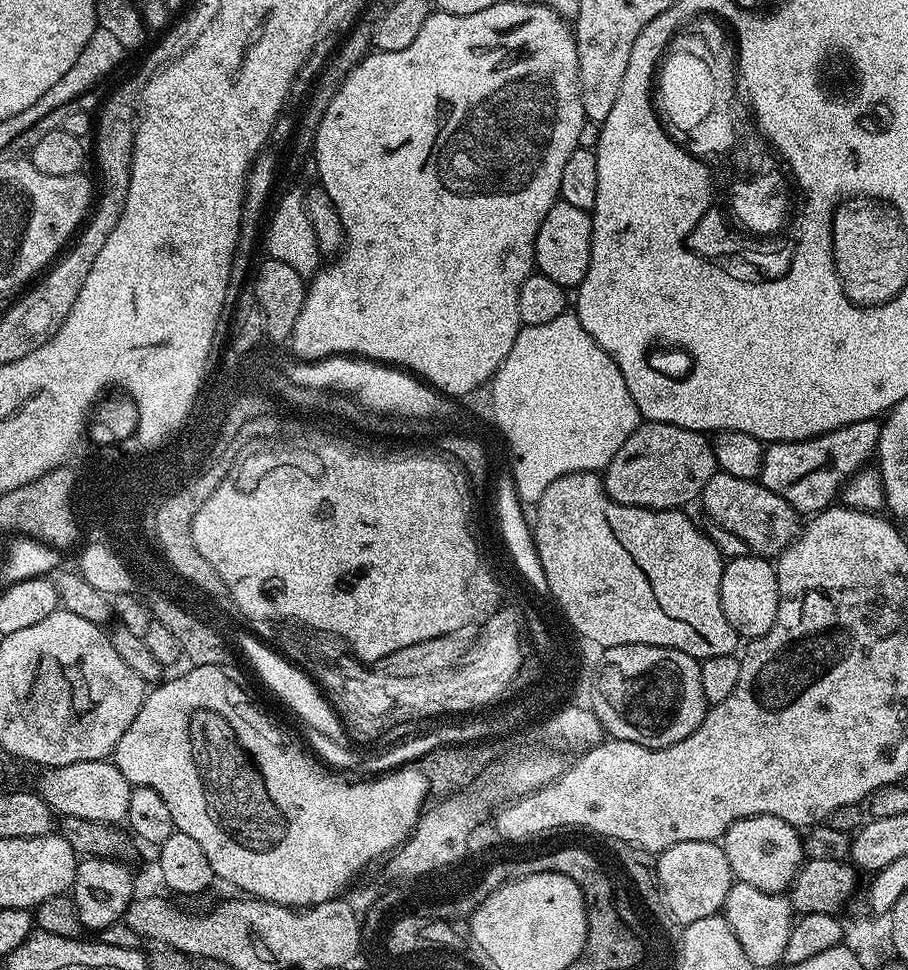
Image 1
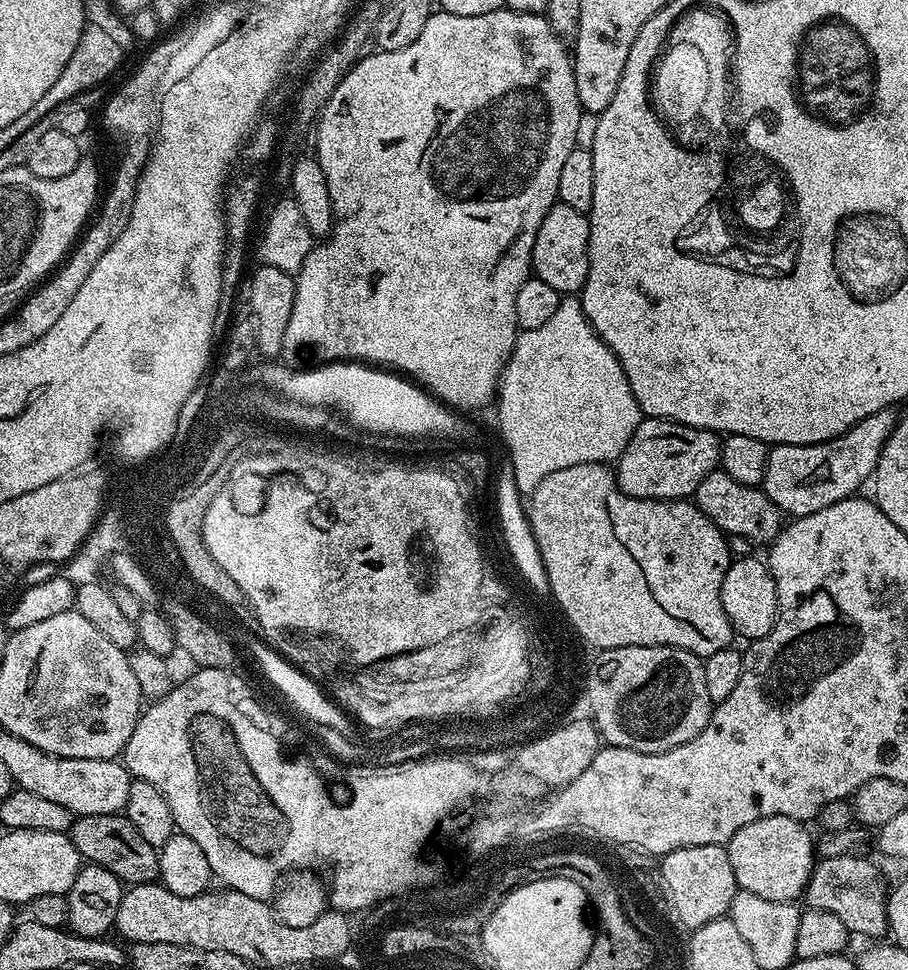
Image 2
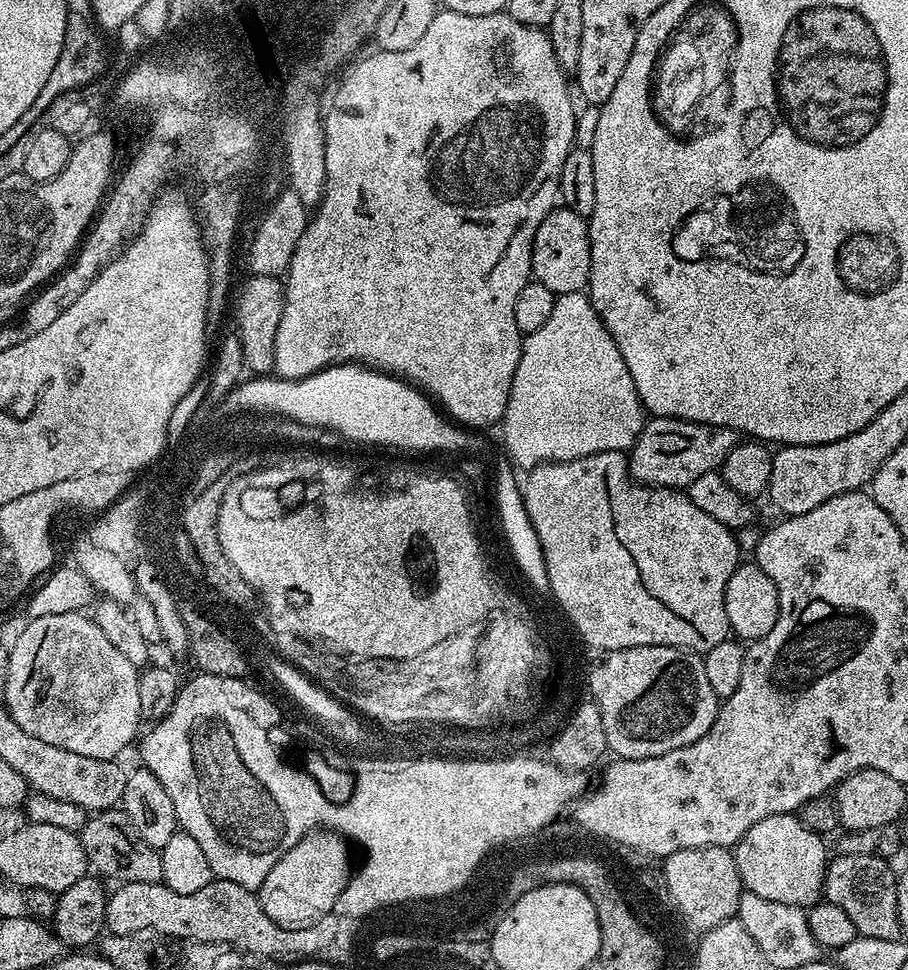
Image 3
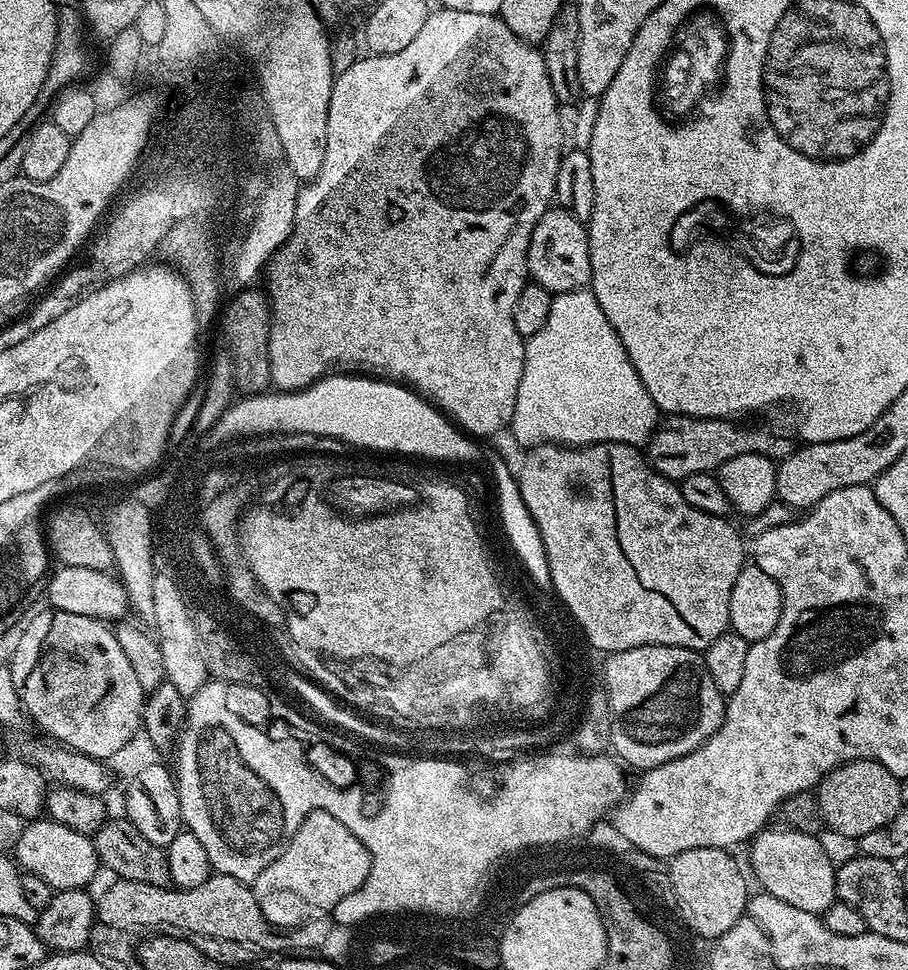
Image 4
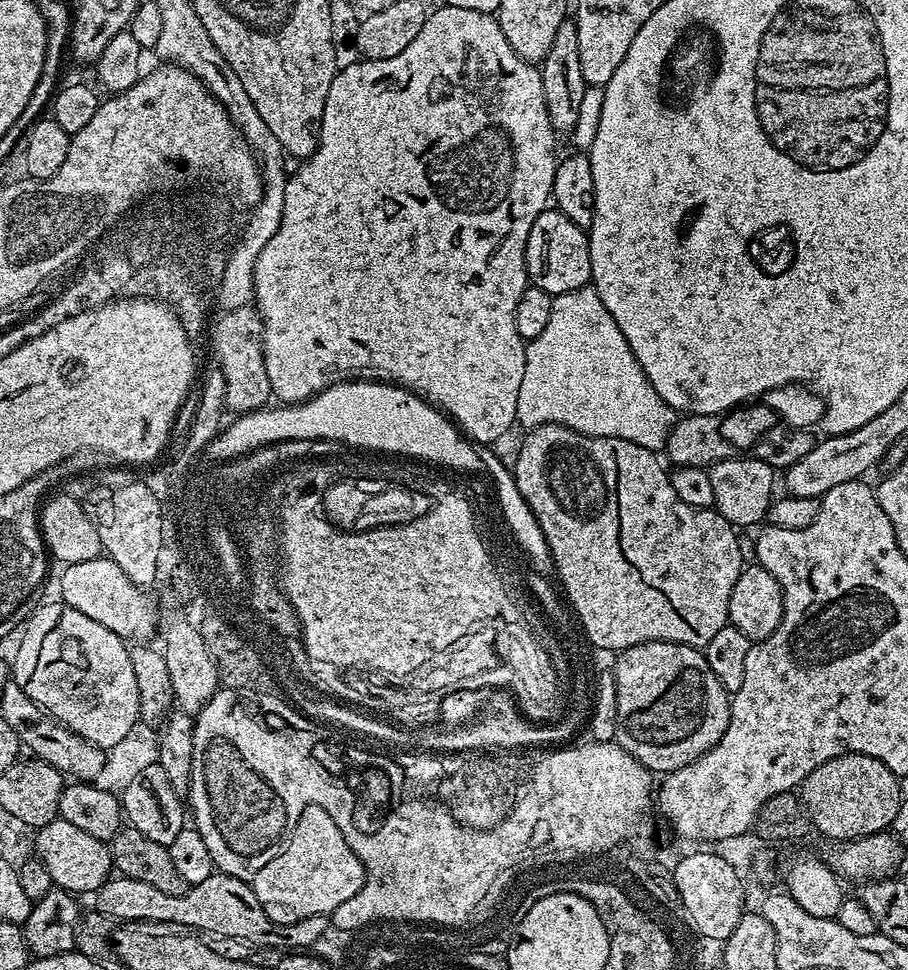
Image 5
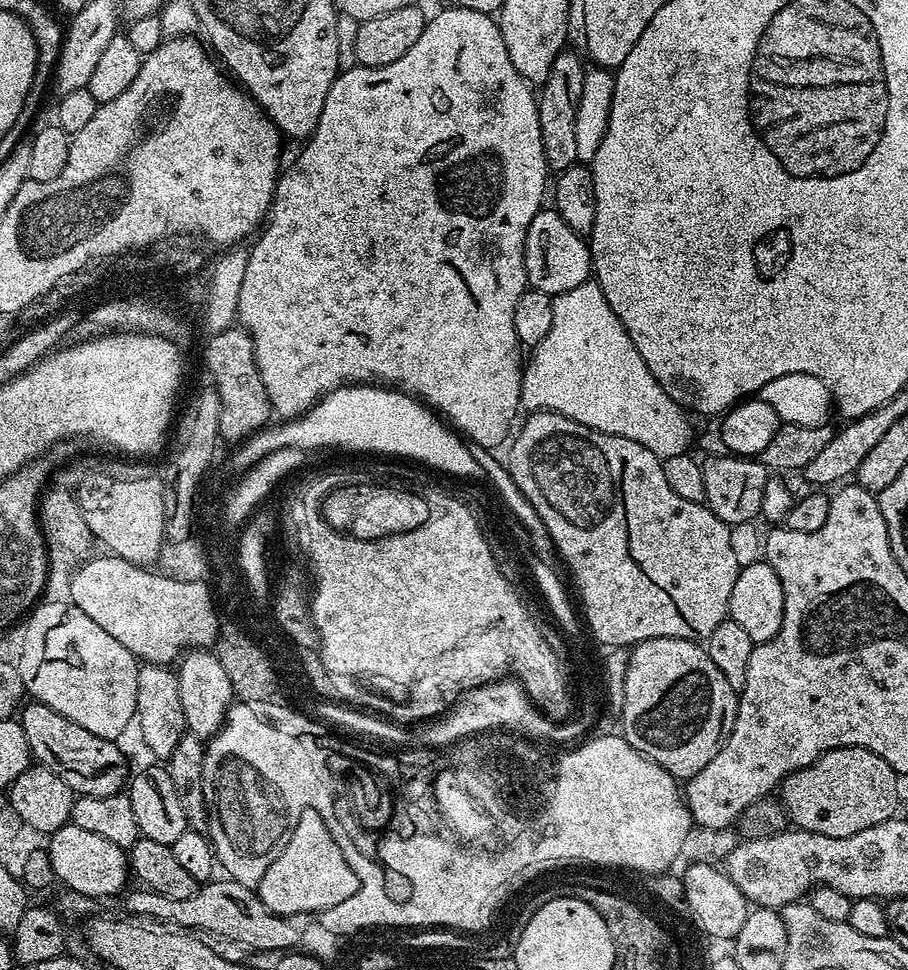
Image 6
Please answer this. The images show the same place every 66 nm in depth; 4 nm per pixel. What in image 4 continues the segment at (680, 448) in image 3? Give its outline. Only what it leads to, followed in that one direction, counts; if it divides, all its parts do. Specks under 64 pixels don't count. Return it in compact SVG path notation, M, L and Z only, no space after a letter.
M673 416L657 423L646 444L646 459L656 472L661 472L667 480L679 482L690 474L715 473L730 458L738 454L762 454L773 462L785 460L794 451L794 443L780 432L768 428L739 428L728 418L706 416Z

